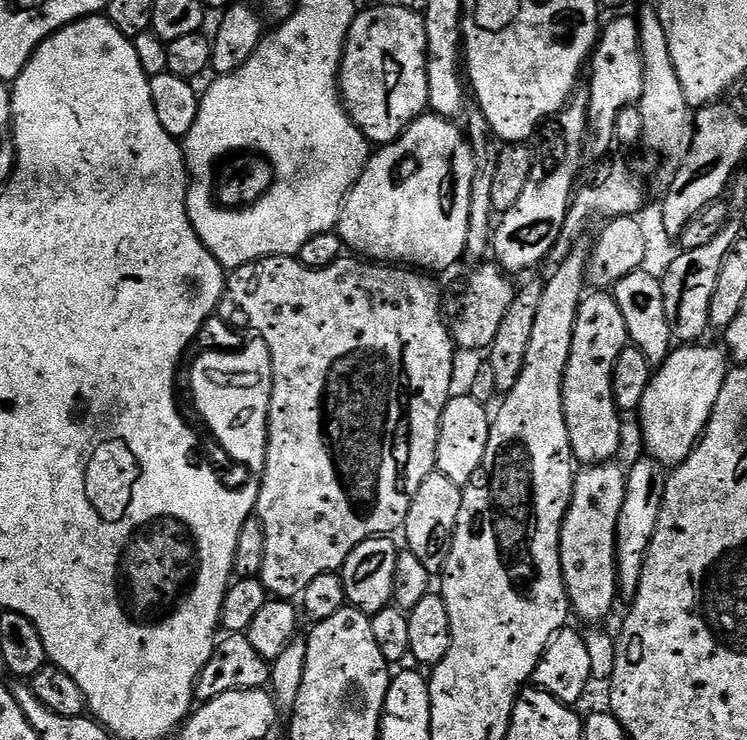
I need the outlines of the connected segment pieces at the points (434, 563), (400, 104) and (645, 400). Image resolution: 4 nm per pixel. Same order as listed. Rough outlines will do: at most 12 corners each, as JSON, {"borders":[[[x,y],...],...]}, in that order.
{"borders":[[[432,472],[404,519],[407,551],[433,574],[452,553],[461,485]],[[357,11],[340,94],[373,145],[429,111],[426,26]],[[673,347],[638,409],[647,455],[695,450],[730,371],[727,351]]]}

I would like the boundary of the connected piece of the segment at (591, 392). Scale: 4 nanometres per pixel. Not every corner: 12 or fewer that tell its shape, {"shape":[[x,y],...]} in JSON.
{"shape":[[615,295],[580,302],[564,417],[581,465],[615,461],[612,393],[629,347]]}

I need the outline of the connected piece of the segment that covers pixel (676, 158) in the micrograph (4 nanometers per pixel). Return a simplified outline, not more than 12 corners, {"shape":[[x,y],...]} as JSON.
{"shape":[[655,7],[638,15],[649,144],[675,170],[696,137],[694,105]]}

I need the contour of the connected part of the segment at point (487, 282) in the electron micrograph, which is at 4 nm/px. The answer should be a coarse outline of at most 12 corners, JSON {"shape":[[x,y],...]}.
{"shape":[[473,267],[464,293],[445,299],[452,343],[491,348],[514,302],[513,277]]}

